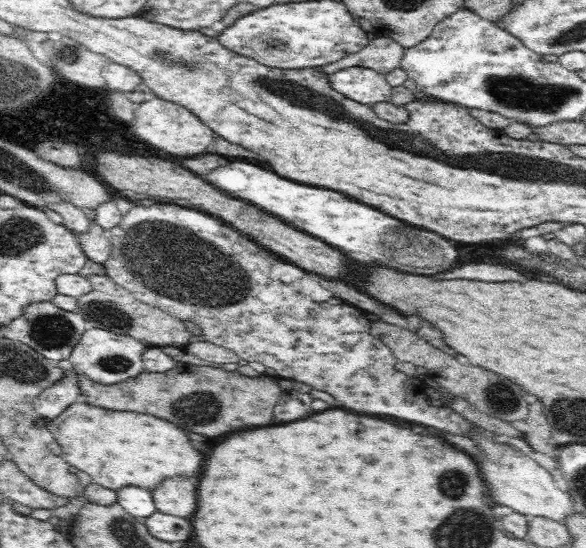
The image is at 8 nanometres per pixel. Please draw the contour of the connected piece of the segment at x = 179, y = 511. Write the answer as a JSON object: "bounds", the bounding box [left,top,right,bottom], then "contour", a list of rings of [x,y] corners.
{"bounds":[149,478,196,518],"contour":[[[176,478],[166,480],[164,484],[149,490],[153,506],[162,514],[171,514],[188,518],[192,516],[192,508],[196,508],[196,480],[192,478]]]}

